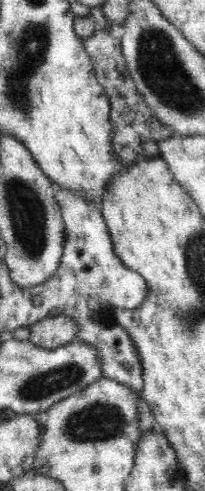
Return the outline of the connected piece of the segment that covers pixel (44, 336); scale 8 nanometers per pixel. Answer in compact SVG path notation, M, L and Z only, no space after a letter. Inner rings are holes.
M68 315L46 316L30 326L29 340L42 348L57 348L74 341L78 333L76 320Z

